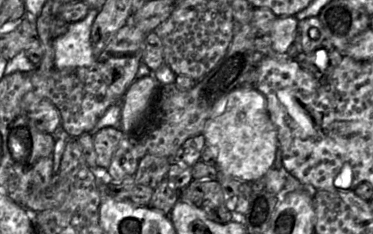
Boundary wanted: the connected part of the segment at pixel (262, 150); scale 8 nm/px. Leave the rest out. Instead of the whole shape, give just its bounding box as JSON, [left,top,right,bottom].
[203,87,278,182]

